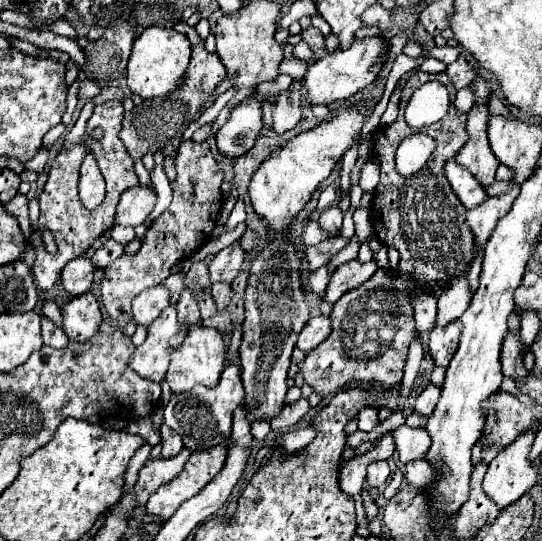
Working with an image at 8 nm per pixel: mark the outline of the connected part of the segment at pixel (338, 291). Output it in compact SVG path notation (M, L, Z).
M358 259L342 263L330 277L330 283L326 289L326 301L336 303L344 295L344 291L352 287L360 287L360 283L364 283L364 279L370 279L376 269L378 265L374 259L370 259L368 263L360 263Z

